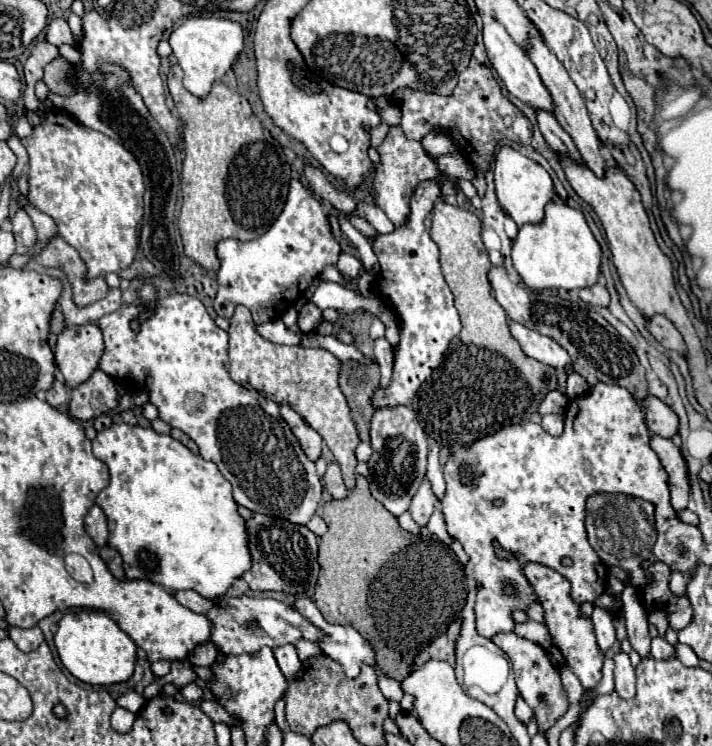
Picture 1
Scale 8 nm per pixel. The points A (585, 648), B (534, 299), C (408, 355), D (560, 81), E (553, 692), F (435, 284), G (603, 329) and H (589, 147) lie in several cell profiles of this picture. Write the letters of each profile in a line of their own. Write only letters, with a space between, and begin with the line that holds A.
A
B G
C F
D H
E

